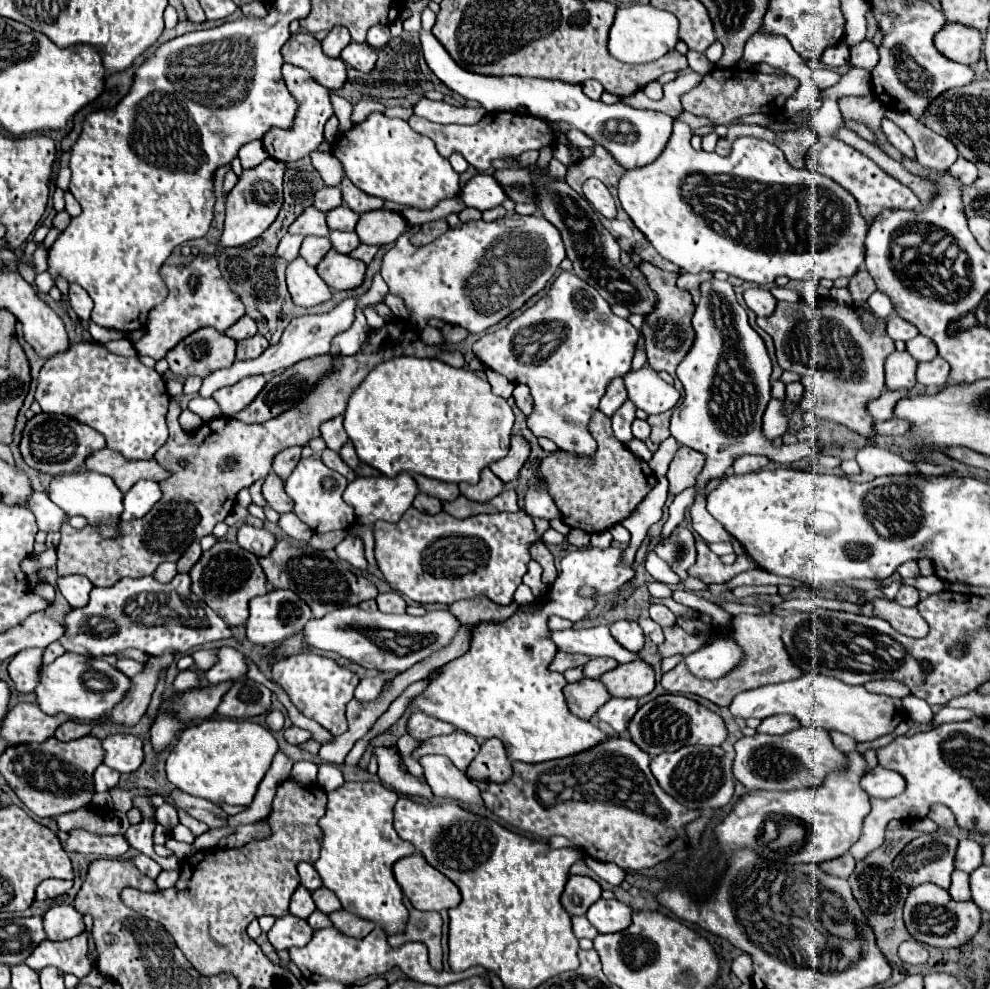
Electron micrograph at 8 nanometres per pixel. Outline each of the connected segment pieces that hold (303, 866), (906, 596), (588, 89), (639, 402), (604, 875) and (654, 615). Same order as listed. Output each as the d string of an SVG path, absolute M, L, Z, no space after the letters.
M300 862L300 864L298 864L298 874L300 874L302 884L304 884L310 892L314 892L316 888L322 886L322 880L320 880L316 868L314 868L312 864L308 864L308 862Z
M902 584L894 600L896 600L900 606L912 608L912 606L916 606L916 604L920 602L920 596L918 596L918 590L916 590L914 586L904 586L904 584Z
M588 80L588 82L584 82L584 84L582 84L582 92L584 92L588 98L592 98L592 100L600 100L600 96L602 96L604 88L602 88L602 84L600 84L600 82Z
M652 368L628 372L624 376L628 398L646 414L662 414L672 410L680 400L678 390L666 384Z
M586 858L586 864L588 864L602 880L606 880L606 882L612 884L612 886L620 886L620 884L624 882L626 872L624 872L620 866L616 866L616 864L608 864L608 862L592 860L592 858Z
M652 604L650 606L650 618L654 622L658 622L660 626L672 626L672 624L676 624L676 616L664 604Z

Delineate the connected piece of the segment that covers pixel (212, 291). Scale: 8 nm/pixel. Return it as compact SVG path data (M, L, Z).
M198 254L188 264L162 266L160 276L164 278L170 294L160 306L152 308L146 324L146 334L138 342L134 342L138 356L162 360L176 344L180 344L182 338L190 336L192 332L206 326L224 332L244 316L244 304L238 294L228 286L228 282L224 282L222 272L218 268L218 260L214 256Z

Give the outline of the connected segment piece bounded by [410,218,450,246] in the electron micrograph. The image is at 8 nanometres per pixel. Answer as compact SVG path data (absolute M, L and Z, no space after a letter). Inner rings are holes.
M442 218L442 220L428 222L428 224L422 224L422 226L420 226L420 232L416 232L416 234L410 238L410 242L412 242L414 246L424 246L424 244L436 240L436 238L438 238L440 234L444 234L448 228L450 228L450 226L448 226L448 222L446 222L444 218Z

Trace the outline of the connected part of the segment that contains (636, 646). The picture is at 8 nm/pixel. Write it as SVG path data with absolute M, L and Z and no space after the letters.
M618 620L610 626L610 634L614 640L626 650L638 654L644 648L644 632L634 620Z

